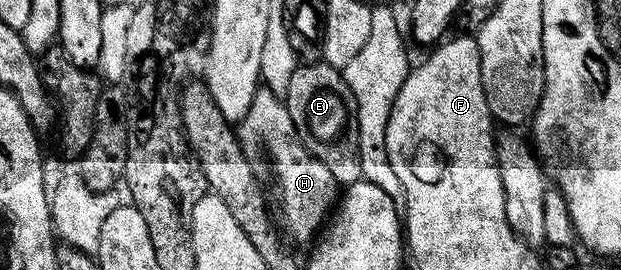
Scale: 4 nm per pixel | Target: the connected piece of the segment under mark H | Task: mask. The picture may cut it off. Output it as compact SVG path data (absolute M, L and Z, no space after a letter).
M266 87L258 88L251 99L251 105L247 107L247 115L236 126L235 132L246 150L254 151L253 149L262 145L269 152L269 161L273 164L273 177L277 180L277 201L281 204L280 228L282 230L285 228L293 241L310 240L309 242L312 242L318 236L322 226L326 224L331 210L338 204L339 186L335 175L331 175L331 171L327 171L327 167L319 163L319 159L301 142L301 136L297 134L297 128L287 111L284 100Z

